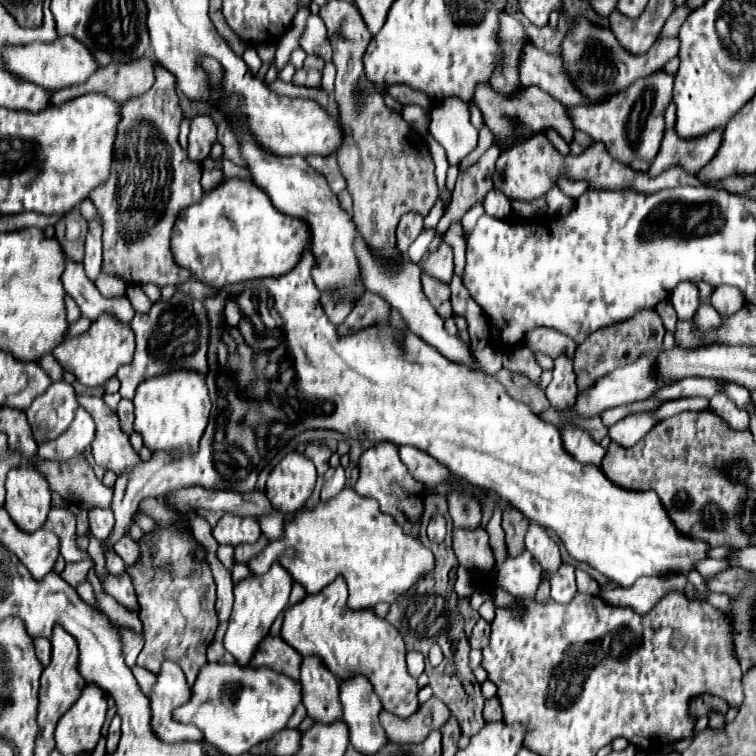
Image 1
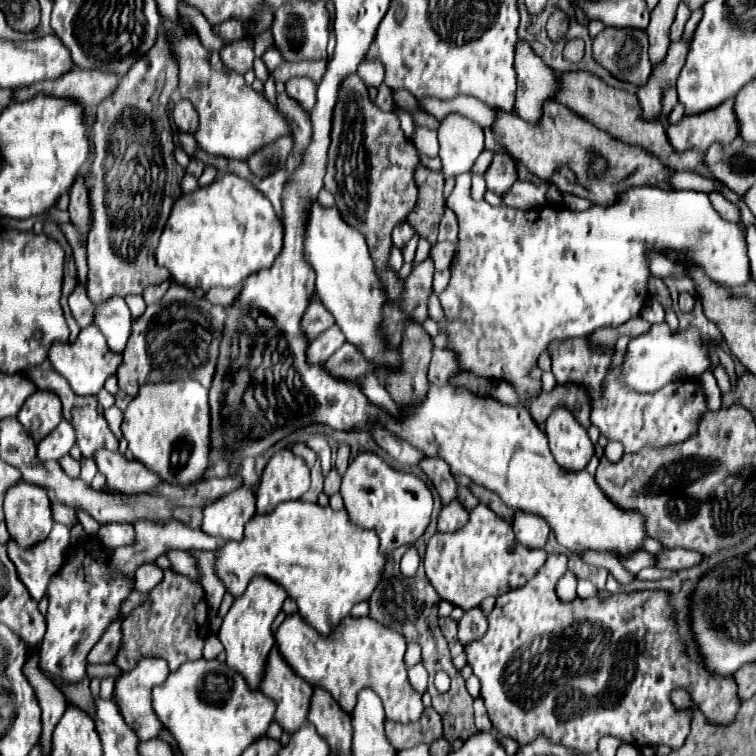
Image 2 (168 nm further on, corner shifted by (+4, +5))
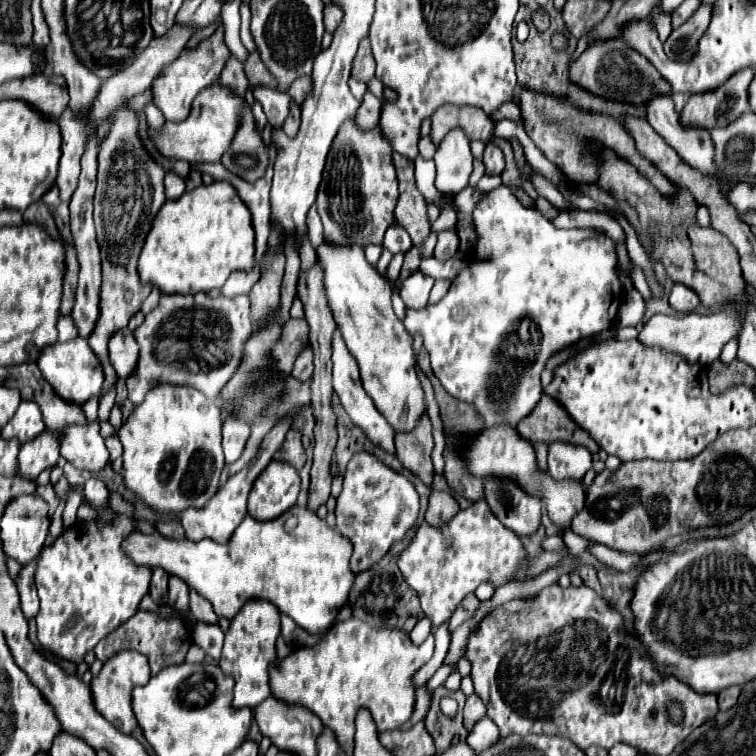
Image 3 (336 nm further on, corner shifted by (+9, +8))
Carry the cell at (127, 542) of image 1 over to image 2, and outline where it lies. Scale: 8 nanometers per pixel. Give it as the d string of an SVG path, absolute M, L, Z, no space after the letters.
M140 565L136 569L138 591L142 591L142 593L152 591L162 581L162 577L164 577L164 573L162 573L162 569L158 569L158 565Z

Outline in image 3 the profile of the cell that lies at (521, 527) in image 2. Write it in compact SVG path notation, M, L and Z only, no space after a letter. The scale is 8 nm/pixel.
M485 478L485 502L517 536L531 536L541 526L541 502L509 480Z

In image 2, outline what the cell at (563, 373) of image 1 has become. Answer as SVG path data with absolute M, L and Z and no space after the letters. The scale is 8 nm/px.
M554 409L546 423L546 435L556 463L566 471L582 471L594 455L594 445L586 429L574 421L568 409Z

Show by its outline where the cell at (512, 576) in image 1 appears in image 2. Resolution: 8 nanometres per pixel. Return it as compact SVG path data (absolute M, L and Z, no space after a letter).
M480 503L470 511L470 519L454 533L434 533L422 557L426 577L442 601L464 611L478 607L486 597L526 585L546 561L544 549L530 549L516 541L512 525L498 517L488 505Z

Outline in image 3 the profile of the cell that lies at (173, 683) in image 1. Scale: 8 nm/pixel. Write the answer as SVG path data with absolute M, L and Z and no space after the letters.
M125 650L125 652L115 654L109 662L103 664L103 670L91 682L91 692L93 692L95 708L117 730L123 730L125 734L131 734L137 728L137 718L133 714L133 698L131 698L131 692L133 692L135 686L141 686L141 684L149 682L149 678L151 678L149 660L143 654L137 654L135 650Z

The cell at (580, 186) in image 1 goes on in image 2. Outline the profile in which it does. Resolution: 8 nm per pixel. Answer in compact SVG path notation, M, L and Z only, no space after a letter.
M466 173L456 177L446 207L458 215L460 235L458 259L452 263L452 279L438 295L444 311L444 323L438 325L438 333L446 337L446 349L456 355L460 373L506 381L516 389L520 403L542 391L542 381L532 379L530 369L536 367L540 353L552 341L590 337L600 327L620 327L640 315L648 297L650 277L646 251L682 249L708 277L726 287L740 287L752 279L746 237L740 225L720 219L710 205L708 193L630 189L630 193L622 193L622 201L608 207L594 205L582 213L552 205L522 211L474 201L470 197L470 173Z

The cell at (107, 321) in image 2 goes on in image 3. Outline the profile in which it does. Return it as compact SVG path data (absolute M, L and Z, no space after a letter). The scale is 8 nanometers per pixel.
M127 330L117 332L109 338L109 360L117 372L119 378L127 378L135 366L137 366L137 342L133 338L133 334L129 334Z

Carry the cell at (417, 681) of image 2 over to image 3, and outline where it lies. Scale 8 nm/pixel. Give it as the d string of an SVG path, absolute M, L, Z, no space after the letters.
M444 622L441 626L432 627L431 634L433 634L435 638L434 653L429 662L427 662L421 670L417 670L419 676L413 676L413 684L415 684L415 688L421 688L421 686L428 682L437 669L442 665L448 653L451 641L448 625L449 622Z

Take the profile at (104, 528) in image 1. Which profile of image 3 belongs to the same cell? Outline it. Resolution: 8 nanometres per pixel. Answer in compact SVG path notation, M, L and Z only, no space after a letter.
M293 506L275 520L265 522L247 516L227 546L211 538L189 542L133 532L125 538L125 554L137 564L159 566L179 576L213 604L217 616L231 620L249 598L265 598L309 634L325 634L331 628L355 582L349 566L353 554L349 538L329 528L315 512L303 506Z

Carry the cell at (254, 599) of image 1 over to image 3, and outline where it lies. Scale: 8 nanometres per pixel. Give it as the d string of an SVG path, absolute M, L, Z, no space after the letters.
M247 602L245 608L239 610L237 618L233 618L233 622L229 622L219 666L225 674L235 678L233 706L255 708L259 702L263 702L271 694L267 666L277 656L275 640L281 632L279 618L281 618L281 612L271 602Z

